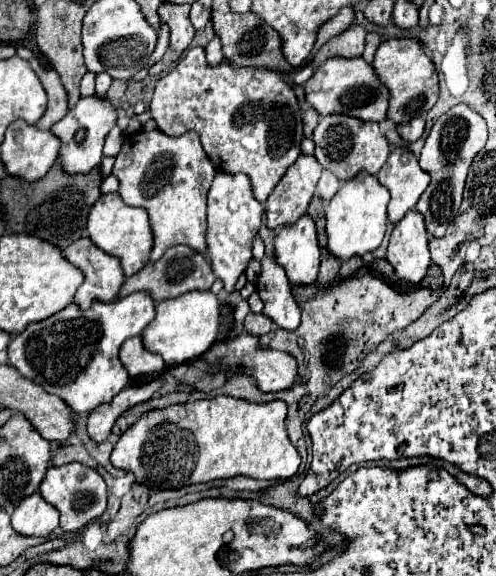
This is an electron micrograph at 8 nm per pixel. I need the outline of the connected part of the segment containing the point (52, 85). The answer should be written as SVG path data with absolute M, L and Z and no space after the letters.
M36 57L30 59L34 73L40 77L46 93L48 93L48 107L42 119L36 123L38 129L50 129L56 121L60 121L68 113L68 93L60 81L60 75L52 67L44 67Z

